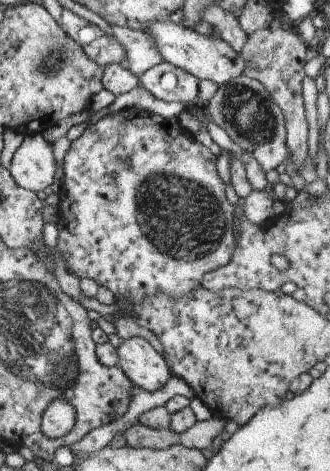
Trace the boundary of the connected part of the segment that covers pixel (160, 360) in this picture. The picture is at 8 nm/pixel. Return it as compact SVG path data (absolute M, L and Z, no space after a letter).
M142 337L121 340L116 353L117 366L139 390L159 390L171 376L164 358Z

